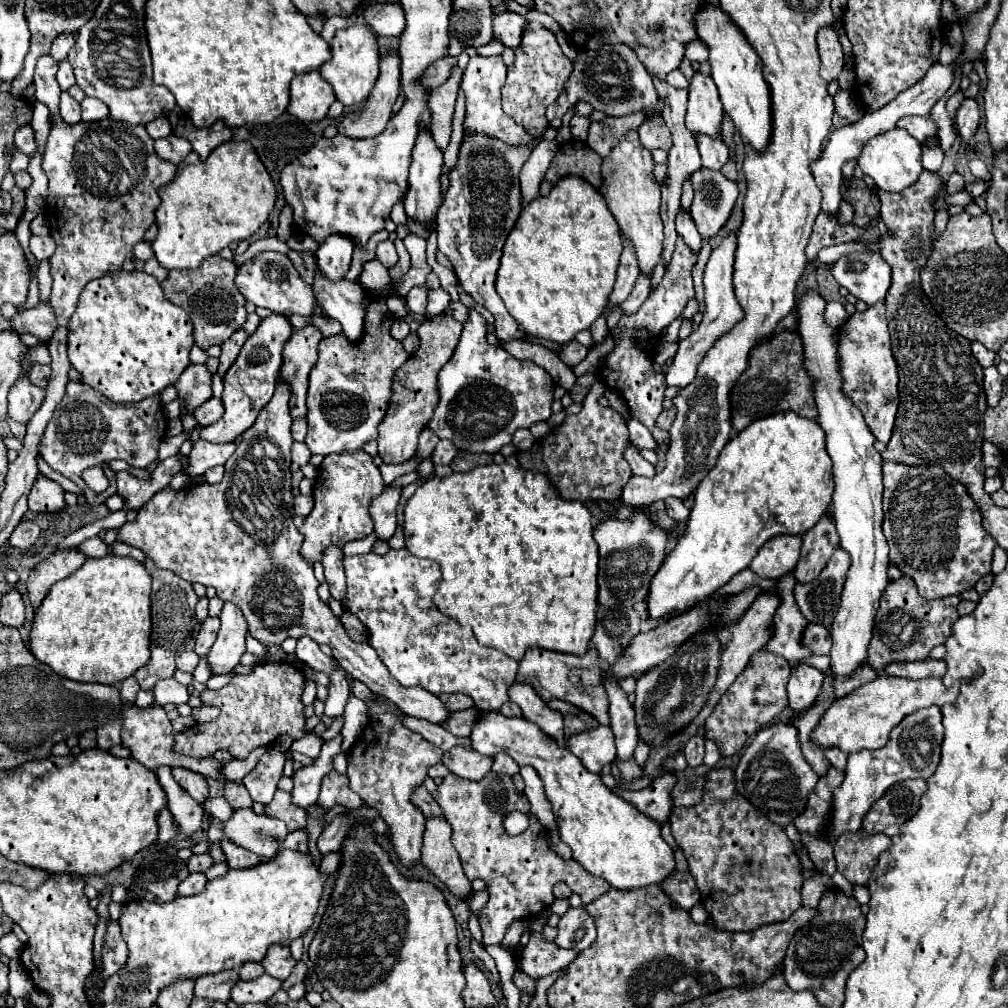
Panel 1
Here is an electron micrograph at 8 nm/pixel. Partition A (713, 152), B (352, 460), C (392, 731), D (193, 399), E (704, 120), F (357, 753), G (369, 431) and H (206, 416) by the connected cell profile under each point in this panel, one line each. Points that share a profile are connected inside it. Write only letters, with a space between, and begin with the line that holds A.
A
B
C F
D
E
G
H

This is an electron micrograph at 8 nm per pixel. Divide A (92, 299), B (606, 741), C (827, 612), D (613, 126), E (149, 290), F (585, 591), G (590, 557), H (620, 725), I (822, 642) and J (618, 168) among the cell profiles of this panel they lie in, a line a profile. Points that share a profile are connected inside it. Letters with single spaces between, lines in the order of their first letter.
A E
B
C
D
F G
H
I
J

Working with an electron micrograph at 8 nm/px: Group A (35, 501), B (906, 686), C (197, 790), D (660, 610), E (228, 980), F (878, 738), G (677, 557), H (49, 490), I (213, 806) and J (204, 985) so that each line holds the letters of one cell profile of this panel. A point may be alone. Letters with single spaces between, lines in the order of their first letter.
A H
B F
C
D G
E J
I

